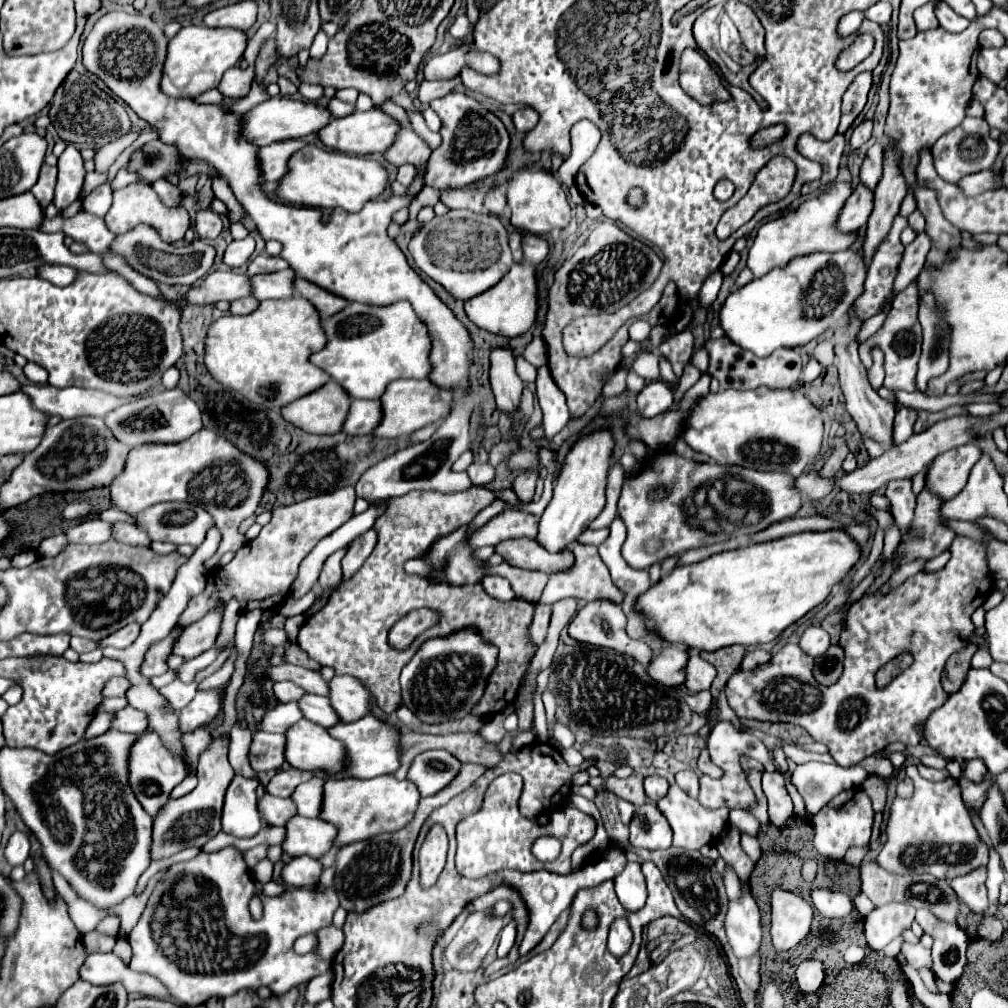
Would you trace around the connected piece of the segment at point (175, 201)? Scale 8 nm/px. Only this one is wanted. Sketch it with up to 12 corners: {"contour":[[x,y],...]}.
{"contour":[[158,180],[154,192],[166,206],[178,208],[180,190],[170,182]]}

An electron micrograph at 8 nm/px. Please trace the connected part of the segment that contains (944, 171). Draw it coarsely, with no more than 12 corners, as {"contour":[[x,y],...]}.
{"contour":[[966,118],[932,146],[938,176],[992,168],[996,142],[984,118]]}

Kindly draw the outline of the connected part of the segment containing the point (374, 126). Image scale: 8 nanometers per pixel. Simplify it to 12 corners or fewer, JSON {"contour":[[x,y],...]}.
{"contour":[[382,110],[332,118],[318,138],[344,154],[386,152],[400,126]]}

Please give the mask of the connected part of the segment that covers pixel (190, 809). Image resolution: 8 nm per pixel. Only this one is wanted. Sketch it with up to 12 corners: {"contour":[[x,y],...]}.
{"contour":[[228,734],[198,758],[198,786],[154,820],[152,858],[220,832],[234,778]]}

